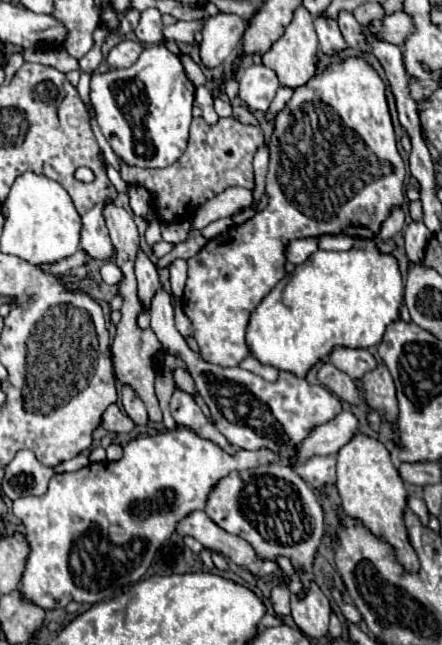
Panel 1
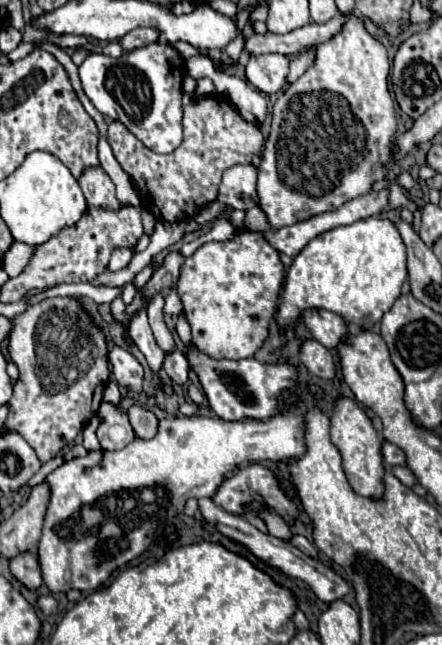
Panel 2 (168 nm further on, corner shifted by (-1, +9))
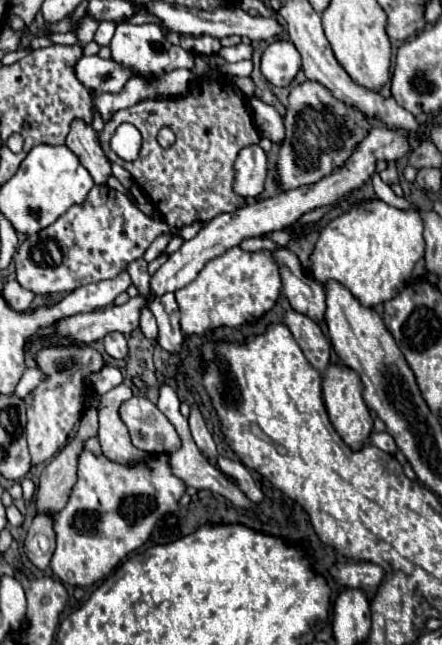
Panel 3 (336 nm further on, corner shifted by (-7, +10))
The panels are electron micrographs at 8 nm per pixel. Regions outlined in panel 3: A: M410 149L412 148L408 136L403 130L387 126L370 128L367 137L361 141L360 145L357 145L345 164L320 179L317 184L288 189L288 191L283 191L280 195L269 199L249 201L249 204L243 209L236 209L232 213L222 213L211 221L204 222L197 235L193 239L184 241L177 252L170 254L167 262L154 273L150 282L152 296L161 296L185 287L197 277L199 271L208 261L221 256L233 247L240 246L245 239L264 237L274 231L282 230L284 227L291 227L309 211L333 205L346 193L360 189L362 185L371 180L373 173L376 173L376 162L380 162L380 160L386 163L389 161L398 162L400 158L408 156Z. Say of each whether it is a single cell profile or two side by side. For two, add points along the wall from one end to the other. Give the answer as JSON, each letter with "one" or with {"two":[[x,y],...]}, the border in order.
{"A":"one"}

